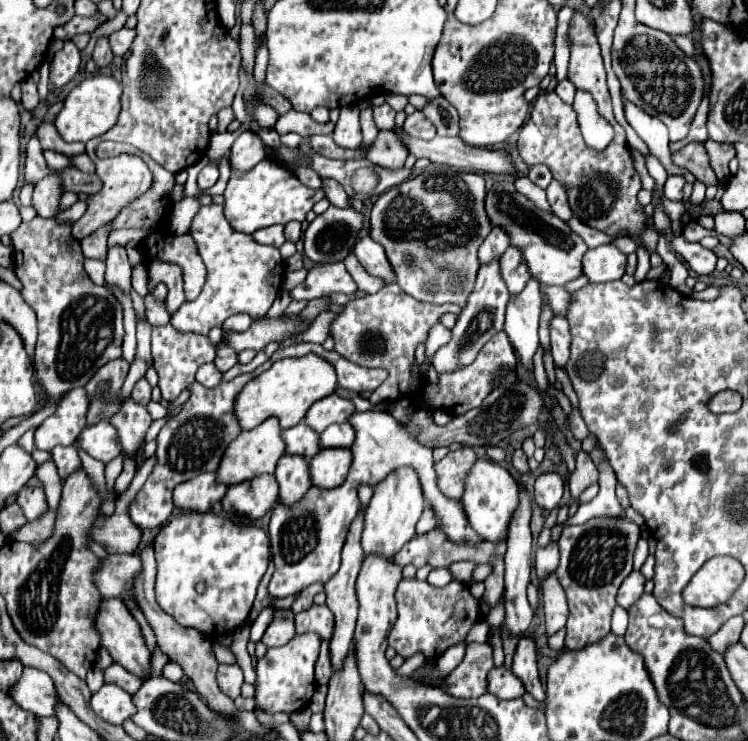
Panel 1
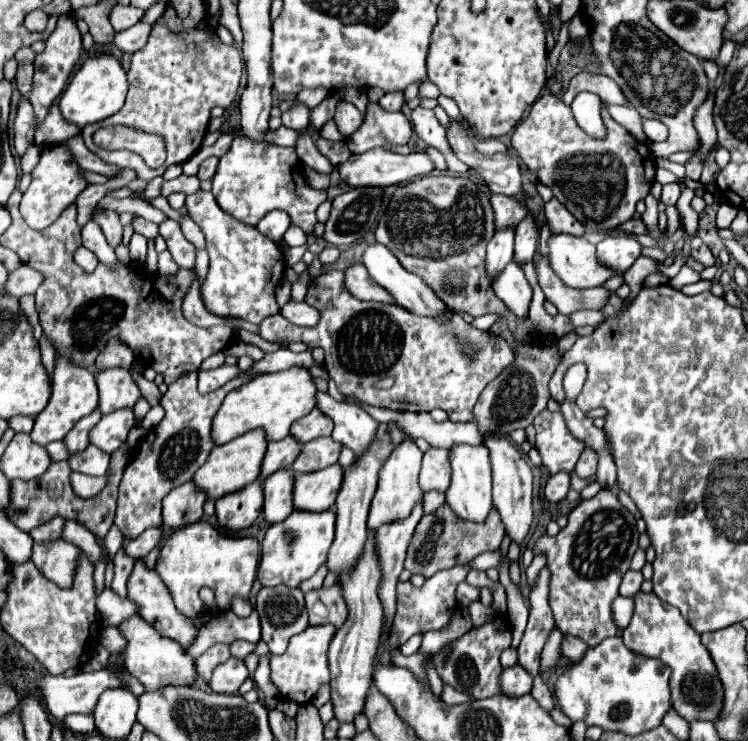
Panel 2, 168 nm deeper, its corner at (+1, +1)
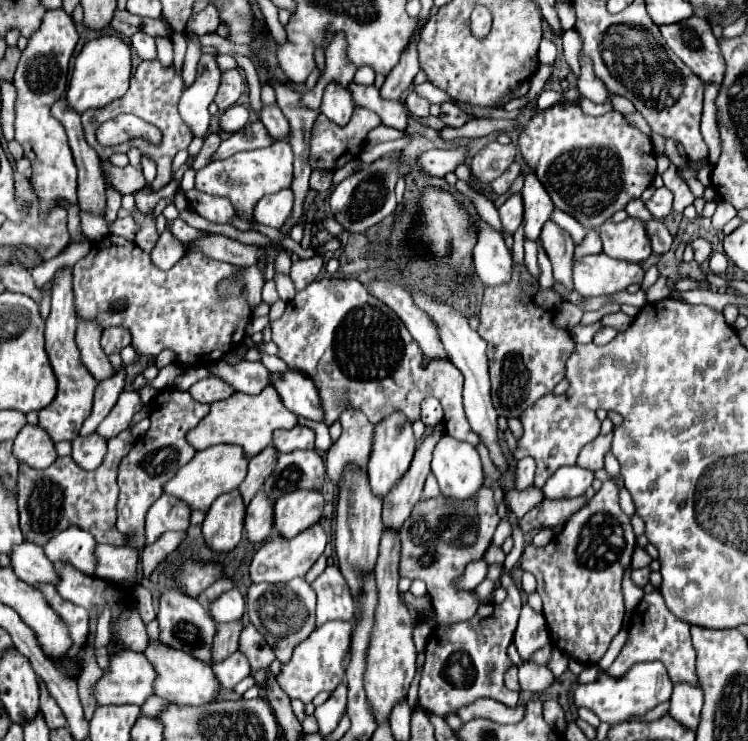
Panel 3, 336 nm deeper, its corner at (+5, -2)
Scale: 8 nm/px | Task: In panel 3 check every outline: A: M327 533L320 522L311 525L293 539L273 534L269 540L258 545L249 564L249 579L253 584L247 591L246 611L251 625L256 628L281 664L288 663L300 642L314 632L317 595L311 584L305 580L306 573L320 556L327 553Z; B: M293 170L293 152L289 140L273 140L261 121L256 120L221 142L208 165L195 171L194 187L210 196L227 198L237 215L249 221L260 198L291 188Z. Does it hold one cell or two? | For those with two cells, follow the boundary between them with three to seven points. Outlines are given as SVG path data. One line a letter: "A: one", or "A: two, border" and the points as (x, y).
A: two, border (304, 578), (294, 577), (286, 582), (279, 583), (268, 583), (265, 581), (253, 583)
B: two, border (275, 141), (265, 146), (236, 151), (229, 156), (210, 161)

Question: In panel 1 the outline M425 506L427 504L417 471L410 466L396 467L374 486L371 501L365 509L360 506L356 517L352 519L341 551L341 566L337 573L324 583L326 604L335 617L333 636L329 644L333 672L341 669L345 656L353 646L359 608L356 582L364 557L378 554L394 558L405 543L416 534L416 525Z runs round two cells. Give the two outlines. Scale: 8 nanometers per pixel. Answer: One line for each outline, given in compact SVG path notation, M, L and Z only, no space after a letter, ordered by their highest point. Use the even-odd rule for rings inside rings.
M410 466L396 467L374 486L373 497L364 509L361 546L365 556L370 554L394 558L416 534L416 525L426 504L417 471Z
M360 506L360 510L356 517L352 519L349 533L346 535L345 544L343 544L341 551L341 566L338 568L337 573L335 573L327 583L324 583L324 593L327 595L326 604L335 617L333 636L329 644L330 663L333 672L337 672L337 670L341 669L343 660L345 660L345 656L349 653L349 649L353 646L354 642L354 631L356 629L359 608L359 602L356 595L356 582L365 557L363 546L361 546L363 528L364 508Z

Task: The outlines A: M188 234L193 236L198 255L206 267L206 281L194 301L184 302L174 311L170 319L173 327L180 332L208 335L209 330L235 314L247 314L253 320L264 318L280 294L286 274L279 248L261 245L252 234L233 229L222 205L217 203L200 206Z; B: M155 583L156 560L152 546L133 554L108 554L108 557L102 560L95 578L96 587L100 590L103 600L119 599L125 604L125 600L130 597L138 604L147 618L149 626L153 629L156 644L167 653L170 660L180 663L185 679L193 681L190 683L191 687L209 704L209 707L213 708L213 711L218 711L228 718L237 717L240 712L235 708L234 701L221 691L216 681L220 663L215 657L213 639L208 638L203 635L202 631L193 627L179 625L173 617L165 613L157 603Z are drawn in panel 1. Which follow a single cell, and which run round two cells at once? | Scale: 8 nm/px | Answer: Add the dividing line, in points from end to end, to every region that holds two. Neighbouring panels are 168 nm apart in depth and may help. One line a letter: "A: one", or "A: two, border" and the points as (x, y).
A: one
B: two, border (138, 553), (142, 567), (133, 582), (137, 602)

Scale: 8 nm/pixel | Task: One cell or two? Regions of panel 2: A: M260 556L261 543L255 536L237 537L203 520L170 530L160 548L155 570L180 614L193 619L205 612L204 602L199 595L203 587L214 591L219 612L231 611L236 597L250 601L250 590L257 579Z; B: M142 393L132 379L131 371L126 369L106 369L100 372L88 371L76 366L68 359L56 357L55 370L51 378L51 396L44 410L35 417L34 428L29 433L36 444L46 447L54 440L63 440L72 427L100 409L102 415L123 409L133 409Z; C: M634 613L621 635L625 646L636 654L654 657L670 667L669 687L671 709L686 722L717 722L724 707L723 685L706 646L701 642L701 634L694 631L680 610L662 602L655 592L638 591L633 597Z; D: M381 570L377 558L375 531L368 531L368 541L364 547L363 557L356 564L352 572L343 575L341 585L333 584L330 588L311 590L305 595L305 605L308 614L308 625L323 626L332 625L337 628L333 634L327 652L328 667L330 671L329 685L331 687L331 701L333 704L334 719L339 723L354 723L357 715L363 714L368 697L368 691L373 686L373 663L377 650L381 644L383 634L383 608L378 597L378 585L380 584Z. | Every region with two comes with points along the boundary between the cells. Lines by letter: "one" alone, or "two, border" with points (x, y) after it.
A: one
B: two, border (95, 372), (94, 378), (98, 391), (99, 408)
C: one
D: two, border (341, 585), (340, 591), (346, 603), (347, 615), (341, 626), (337, 628)

